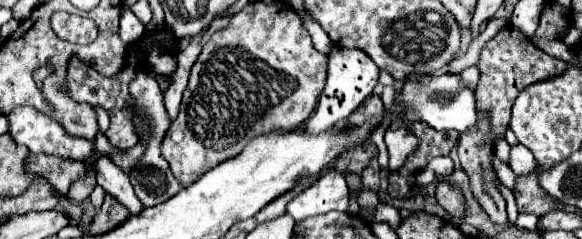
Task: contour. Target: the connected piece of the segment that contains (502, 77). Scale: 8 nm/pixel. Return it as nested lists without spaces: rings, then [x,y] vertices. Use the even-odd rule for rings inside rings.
[[[505,27],[503,31],[499,31],[495,35],[495,39],[491,39],[483,47],[477,67],[481,71],[481,79],[475,89],[479,121],[473,129],[467,129],[465,133],[459,135],[457,153],[459,153],[463,171],[467,173],[469,181],[471,181],[473,195],[477,197],[481,207],[487,211],[491,221],[493,223],[509,223],[507,211],[505,211],[505,199],[503,199],[499,187],[495,185],[497,173],[493,173],[493,163],[491,163],[493,153],[495,153],[495,141],[499,137],[503,137],[505,131],[509,129],[511,107],[513,107],[513,101],[517,99],[517,93],[521,93],[521,89],[525,89],[531,83],[545,81],[549,77],[557,77],[557,73],[565,71],[565,63],[547,55],[547,53],[541,53],[541,49],[537,49],[533,45],[533,41],[529,37],[525,37],[521,31],[517,31],[515,27]]]

